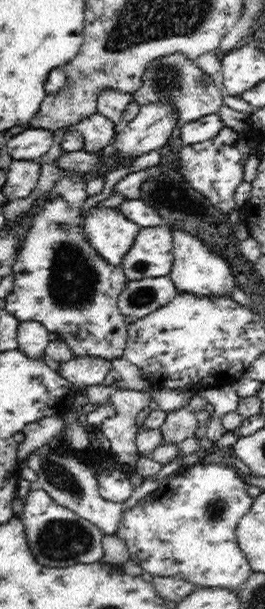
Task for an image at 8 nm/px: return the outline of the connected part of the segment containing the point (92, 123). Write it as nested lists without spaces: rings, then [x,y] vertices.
[[[95,112],[86,120],[79,122],[71,127],[81,133],[84,140],[83,151],[97,153],[109,144],[116,136],[117,126],[113,121],[103,117],[100,112]]]

